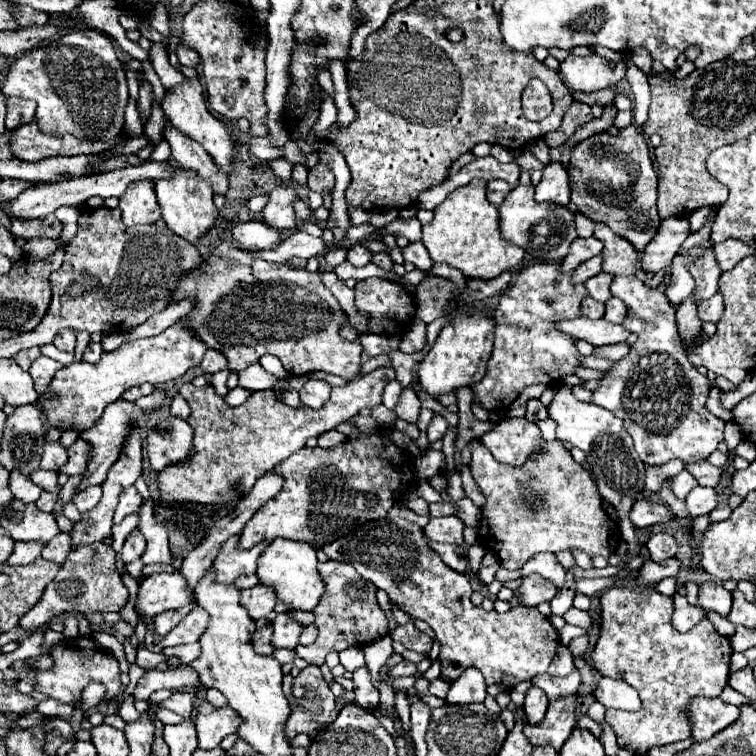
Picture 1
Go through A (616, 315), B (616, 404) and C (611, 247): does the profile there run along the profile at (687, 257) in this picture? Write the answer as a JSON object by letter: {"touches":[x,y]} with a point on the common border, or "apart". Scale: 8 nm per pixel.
{"A":"apart","B":{"touches":[669,300]},"C":"apart"}

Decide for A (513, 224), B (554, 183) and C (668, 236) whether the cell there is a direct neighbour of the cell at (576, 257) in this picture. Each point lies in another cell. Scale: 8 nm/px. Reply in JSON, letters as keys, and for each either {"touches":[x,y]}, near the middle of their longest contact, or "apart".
{"A":{"touches":[568,249]},"B":"apart","C":"apart"}

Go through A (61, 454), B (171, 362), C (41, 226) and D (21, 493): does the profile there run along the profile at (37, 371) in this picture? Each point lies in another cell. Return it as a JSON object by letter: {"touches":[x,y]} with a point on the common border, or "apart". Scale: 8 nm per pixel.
{"A":"apart","B":{"touches":[50,382]},"C":"apart","D":"apart"}

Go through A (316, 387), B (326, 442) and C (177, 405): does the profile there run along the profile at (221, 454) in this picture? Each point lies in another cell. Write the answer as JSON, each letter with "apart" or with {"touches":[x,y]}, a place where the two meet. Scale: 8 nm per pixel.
{"A":{"touches":[323,403]},"B":{"touches":[325,431]},"C":{"touches":[186,401]}}

